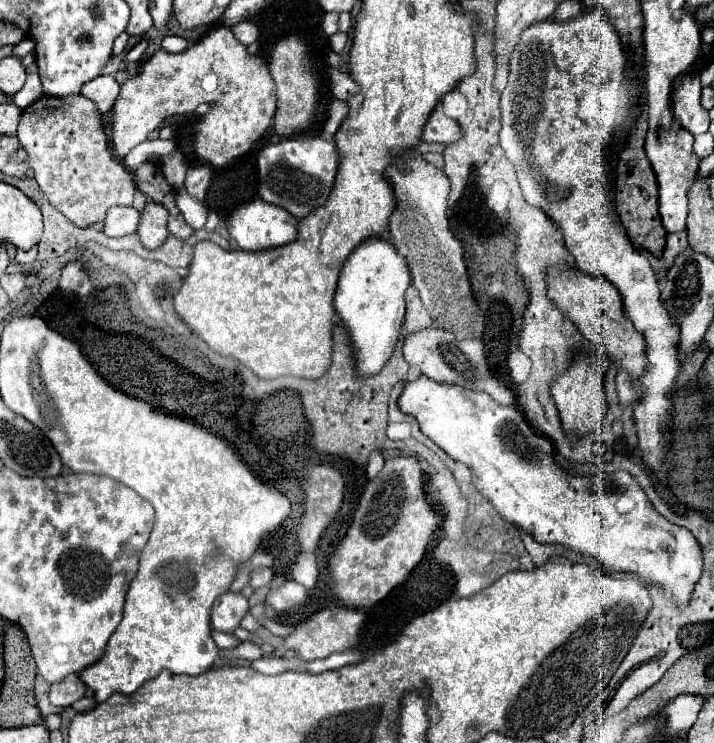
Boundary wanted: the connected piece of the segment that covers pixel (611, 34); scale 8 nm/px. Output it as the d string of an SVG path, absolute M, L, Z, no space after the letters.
M593 7L593 9L583 9L577 17L569 19L569 21L555 21L555 19L547 19L547 21L539 21L539 23L533 23L531 27L527 27L519 39L519 47L515 47L515 51L511 53L511 69L509 69L509 83L507 87L503 89L501 93L501 115L503 115L503 129L501 129L501 147L505 149L509 161L517 167L517 177L519 177L519 183L521 183L521 189L523 189L523 197L529 205L535 205L535 207L541 207L557 225L559 229L563 231L565 235L565 245L567 245L567 251L573 255L573 259L577 261L577 267L583 271L583 273L591 273L591 275L603 275L607 277L621 293L623 297L623 305L625 305L625 311L627 311L627 317L633 321L635 329L641 331L647 339L647 359L649 359L649 369L647 373L641 377L641 385L643 385L643 397L641 397L641 403L639 407L635 409L635 421L637 421L637 431L639 431L639 447L645 455L645 463L655 469L657 473L659 471L665 471L665 459L663 459L663 443L669 441L669 435L665 433L665 419L669 417L669 393L671 389L675 387L675 379L681 371L681 363L679 363L679 351L677 351L677 341L679 341L679 327L671 321L671 317L667 315L667 311L663 309L661 305L661 299L659 299L659 285L657 285L657 279L655 279L655 273L647 261L647 257L643 257L641 253L637 253L631 245L631 241L627 239L625 235L625 229L621 227L621 223L617 221L615 213L613 213L613 205L609 201L609 187L605 185L607 181L607 167L605 167L605 161L603 161L603 149L607 147L607 143L611 141L611 135L615 131L617 125L621 125L627 115L629 115L629 95L623 87L623 67L625 67L625 57L623 57L623 49L621 49L621 39L611 23L611 19L607 17L607 13L601 9L601 7Z

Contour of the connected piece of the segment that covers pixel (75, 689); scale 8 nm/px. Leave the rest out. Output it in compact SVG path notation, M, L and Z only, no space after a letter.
M69 675L63 681L51 685L49 697L51 697L51 703L57 707L71 707L75 701L85 697L85 689L87 687L81 683L77 675Z

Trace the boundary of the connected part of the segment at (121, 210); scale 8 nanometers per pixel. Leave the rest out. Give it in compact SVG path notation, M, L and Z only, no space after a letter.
M111 207L107 211L103 231L109 237L123 237L129 233L135 233L137 225L139 225L139 211L137 209L133 209L133 207Z

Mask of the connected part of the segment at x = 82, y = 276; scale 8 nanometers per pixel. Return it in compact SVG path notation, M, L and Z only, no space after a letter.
M77 261L67 263L63 267L63 275L61 275L61 281L59 281L59 289L77 293L79 297L87 297L91 293L91 279L89 279L87 269L81 263L77 263Z

